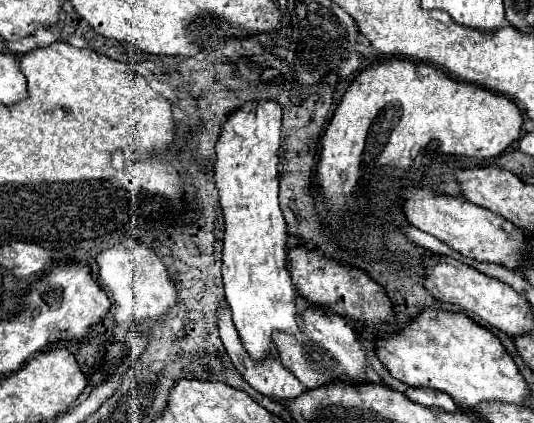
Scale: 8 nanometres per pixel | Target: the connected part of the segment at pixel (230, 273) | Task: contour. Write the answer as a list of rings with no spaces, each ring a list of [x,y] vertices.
[[[254,100],[242,104],[222,124],[220,138],[214,146],[214,180],[220,194],[220,206],[224,214],[224,262],[222,280],[226,290],[226,302],[234,316],[234,326],[254,360],[270,356],[274,346],[272,332],[296,332],[296,308],[294,308],[294,284],[286,268],[286,222],[278,206],[278,148],[280,148],[280,120],[282,108],[274,100]]]

